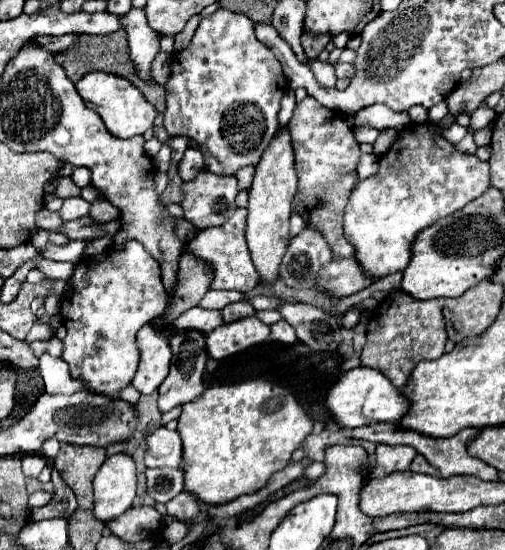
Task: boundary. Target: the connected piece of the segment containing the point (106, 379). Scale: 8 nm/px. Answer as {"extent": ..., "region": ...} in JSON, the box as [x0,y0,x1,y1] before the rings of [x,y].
{"extent":[61,242,167,398],"region":[[[127,242],[123,250],[107,250],[97,258],[85,258],[79,262],[75,274],[67,280],[67,288],[61,296],[61,318],[67,326],[67,338],[63,340],[61,358],[69,364],[69,372],[77,380],[85,380],[85,390],[103,394],[107,398],[119,398],[119,392],[131,384],[139,364],[139,350],[135,334],[143,324],[149,324],[163,316],[167,308],[167,292],[161,282],[161,266],[141,242]]]}

